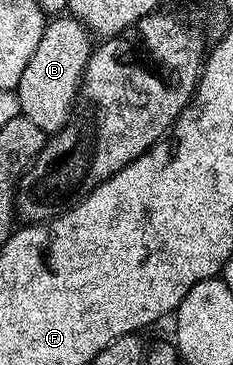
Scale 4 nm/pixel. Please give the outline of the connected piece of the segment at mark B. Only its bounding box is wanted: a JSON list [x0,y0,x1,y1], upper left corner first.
[16,16,92,136]

